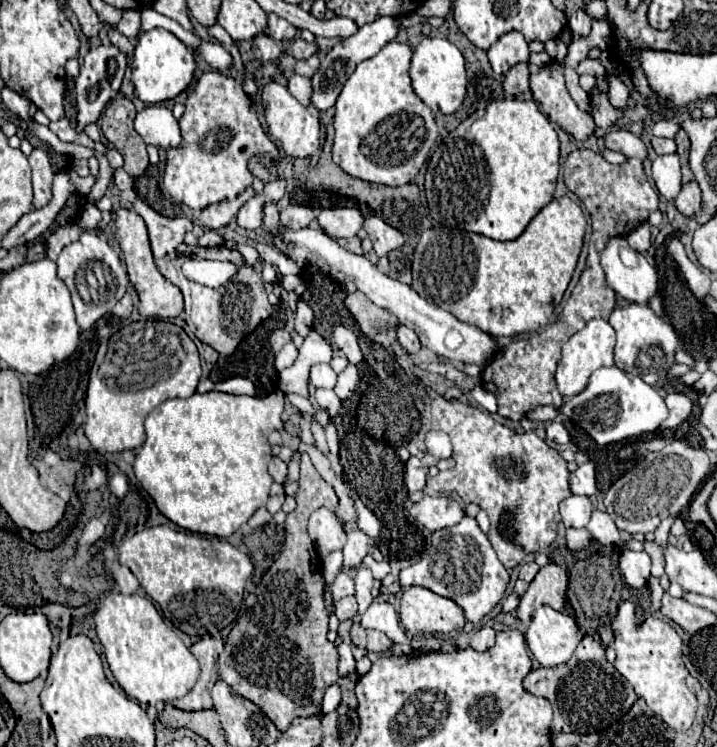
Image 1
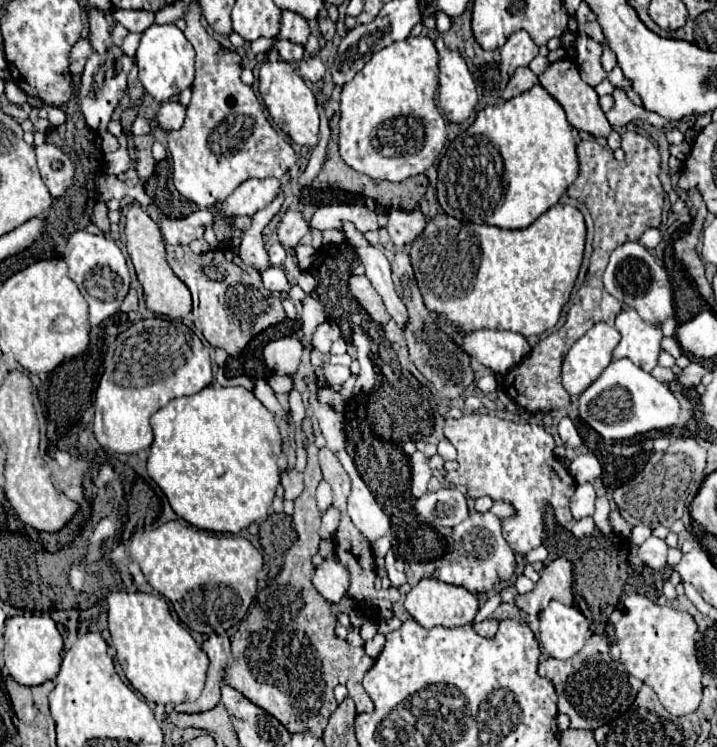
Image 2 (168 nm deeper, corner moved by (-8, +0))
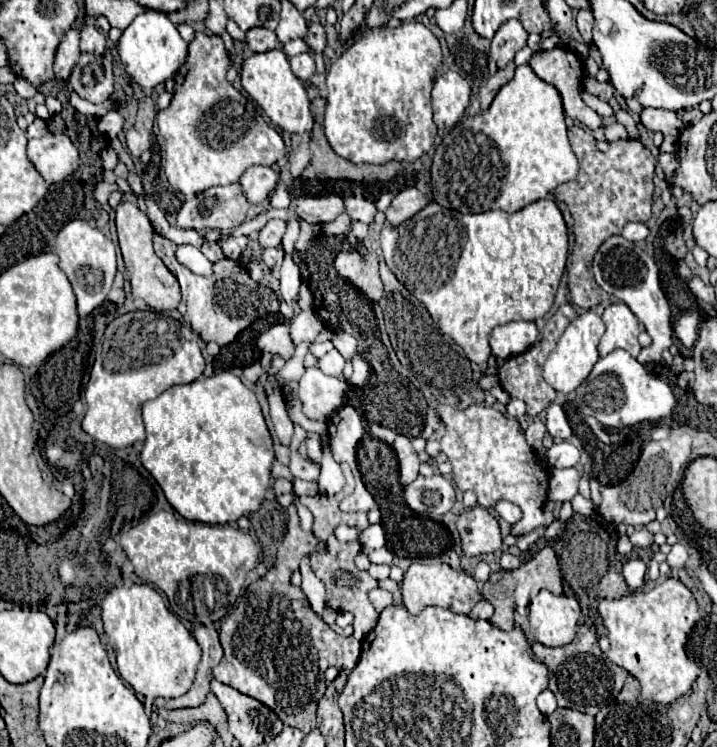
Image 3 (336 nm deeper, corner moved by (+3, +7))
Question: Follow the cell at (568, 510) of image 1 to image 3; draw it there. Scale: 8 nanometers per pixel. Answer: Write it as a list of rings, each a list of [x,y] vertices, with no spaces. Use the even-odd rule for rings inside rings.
[[[552,468],[548,482],[548,500],[552,502],[572,500],[578,494],[578,482],[580,472],[576,468],[562,468],[562,470]]]

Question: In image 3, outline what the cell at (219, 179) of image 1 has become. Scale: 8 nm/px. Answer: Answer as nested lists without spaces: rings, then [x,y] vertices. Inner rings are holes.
[[[196,32],[194,40],[188,46],[188,58],[180,66],[180,72],[174,76],[176,86],[172,102],[166,110],[158,112],[160,134],[166,140],[166,178],[182,194],[200,194],[212,186],[226,186],[238,182],[238,178],[246,172],[248,166],[272,166],[286,156],[282,136],[266,124],[266,120],[258,114],[256,104],[250,98],[242,96],[230,82],[226,82],[228,66],[230,58],[224,50],[222,38],[216,34]]]

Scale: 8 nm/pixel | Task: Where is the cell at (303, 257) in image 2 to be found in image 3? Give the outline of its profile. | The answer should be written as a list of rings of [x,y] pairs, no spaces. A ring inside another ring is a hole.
[[[288,254],[288,256],[284,256],[282,268],[280,268],[280,290],[282,290],[282,296],[286,302],[298,300],[300,284],[302,284],[302,278],[300,278],[298,266],[294,262],[294,256]]]

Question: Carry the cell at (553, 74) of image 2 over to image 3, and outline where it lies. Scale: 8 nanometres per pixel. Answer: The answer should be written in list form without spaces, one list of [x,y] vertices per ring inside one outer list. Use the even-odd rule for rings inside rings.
[[[556,46],[552,50],[542,50],[542,52],[534,52],[532,60],[530,60],[530,68],[536,72],[538,78],[542,78],[544,82],[552,84],[560,96],[562,96],[562,102],[564,102],[564,112],[566,116],[570,116],[572,120],[578,120],[582,122],[584,126],[588,126],[590,130],[596,130],[602,126],[602,116],[596,114],[592,108],[588,108],[584,104],[584,100],[580,98],[580,80],[584,80],[584,68],[582,68],[582,60],[578,58],[578,54],[574,50],[568,50],[568,48],[562,48],[562,46]]]

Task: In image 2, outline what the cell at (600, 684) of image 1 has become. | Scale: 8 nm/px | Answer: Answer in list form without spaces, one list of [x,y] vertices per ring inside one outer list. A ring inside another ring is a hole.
[[[591,635],[585,647],[567,661],[547,659],[539,663],[539,675],[547,677],[559,697],[559,713],[569,715],[571,729],[597,729],[615,721],[635,701],[641,681],[621,671],[623,667],[611,659],[609,641],[605,635]]]

